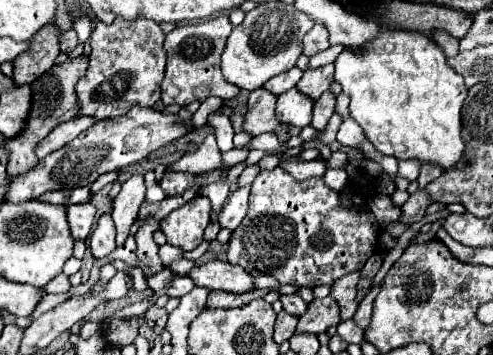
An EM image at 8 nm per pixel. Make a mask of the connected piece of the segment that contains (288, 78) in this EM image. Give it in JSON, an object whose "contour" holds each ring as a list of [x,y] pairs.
{"contour":[[[291,68],[289,72],[283,72],[283,74],[279,74],[279,76],[273,76],[269,82],[265,82],[265,90],[269,90],[271,94],[275,94],[275,96],[279,96],[279,94],[283,94],[283,92],[287,92],[289,88],[293,88],[293,86],[297,86],[297,82],[299,82],[299,78],[301,78],[301,70],[299,68]]]}

